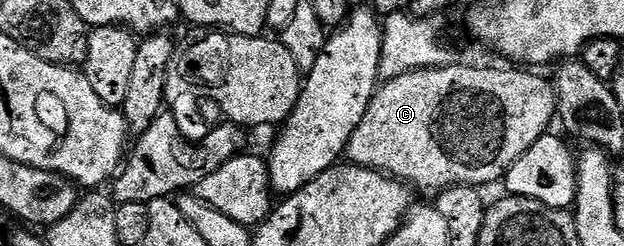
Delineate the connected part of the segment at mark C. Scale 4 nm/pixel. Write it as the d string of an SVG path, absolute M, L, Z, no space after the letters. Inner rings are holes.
M457 64L411 70L406 76L387 79L372 97L362 124L358 124L350 136L347 161L353 166L379 170L390 178L398 178L417 191L439 192L457 184L484 188L487 182L499 183L518 156L549 133L551 126L548 125L558 114L555 85L540 75L543 73L528 68L508 69L512 70Z

